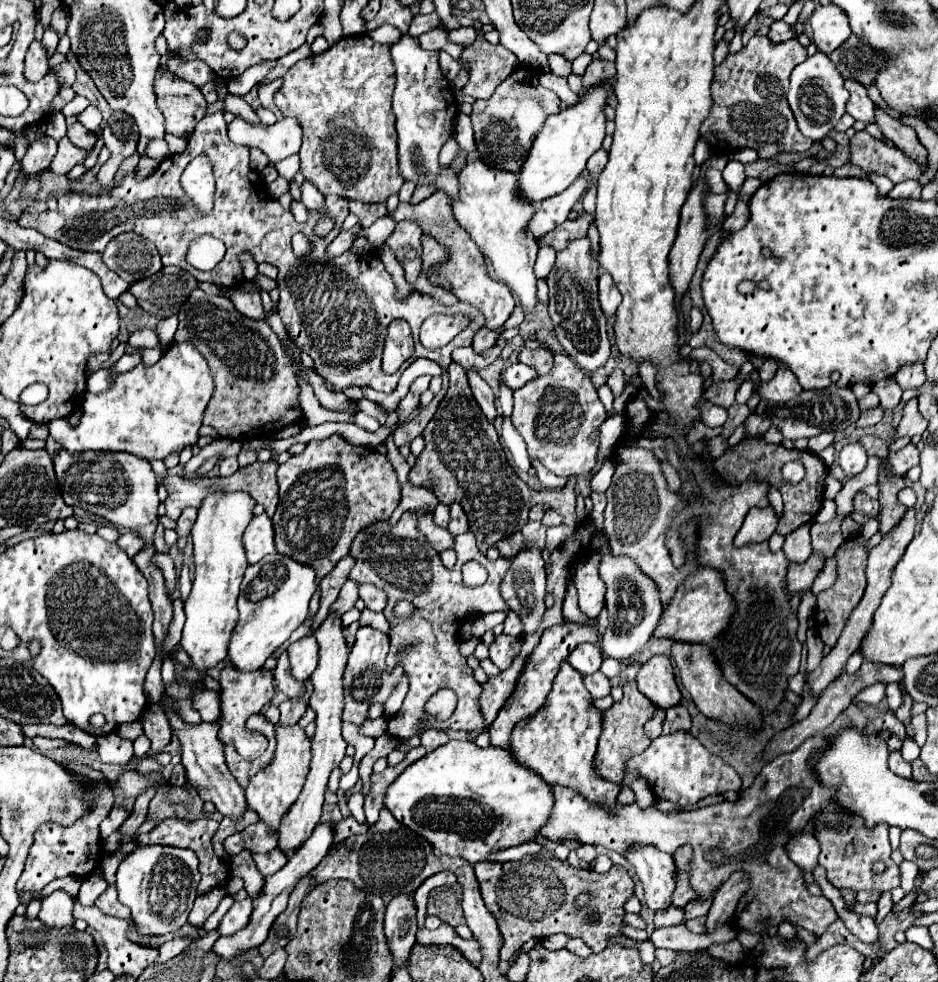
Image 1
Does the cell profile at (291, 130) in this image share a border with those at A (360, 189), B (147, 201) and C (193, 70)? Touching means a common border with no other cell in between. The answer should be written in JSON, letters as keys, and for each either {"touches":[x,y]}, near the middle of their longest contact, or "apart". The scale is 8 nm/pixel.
{"A":{"touches":[300,127]},"B":{"touches":[233,141]},"C":"apart"}

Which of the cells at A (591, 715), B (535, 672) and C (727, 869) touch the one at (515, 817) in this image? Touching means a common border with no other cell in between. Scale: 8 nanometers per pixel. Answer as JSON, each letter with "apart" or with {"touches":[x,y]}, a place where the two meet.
{"A":{"touches":[530,769]},"B":{"touches":[501,747]},"C":{"touches":[550,810]}}

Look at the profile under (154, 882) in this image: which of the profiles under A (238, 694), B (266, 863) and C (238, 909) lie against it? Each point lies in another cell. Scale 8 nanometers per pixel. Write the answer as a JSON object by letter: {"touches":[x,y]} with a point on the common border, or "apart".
{"A":"apart","B":"apart","C":"apart"}

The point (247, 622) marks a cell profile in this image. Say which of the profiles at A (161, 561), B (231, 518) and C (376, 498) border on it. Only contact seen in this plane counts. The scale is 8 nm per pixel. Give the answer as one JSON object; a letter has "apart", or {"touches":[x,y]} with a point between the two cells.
{"A":"apart","B":{"touches":[237,613]},"C":{"touches":[306,565]}}

